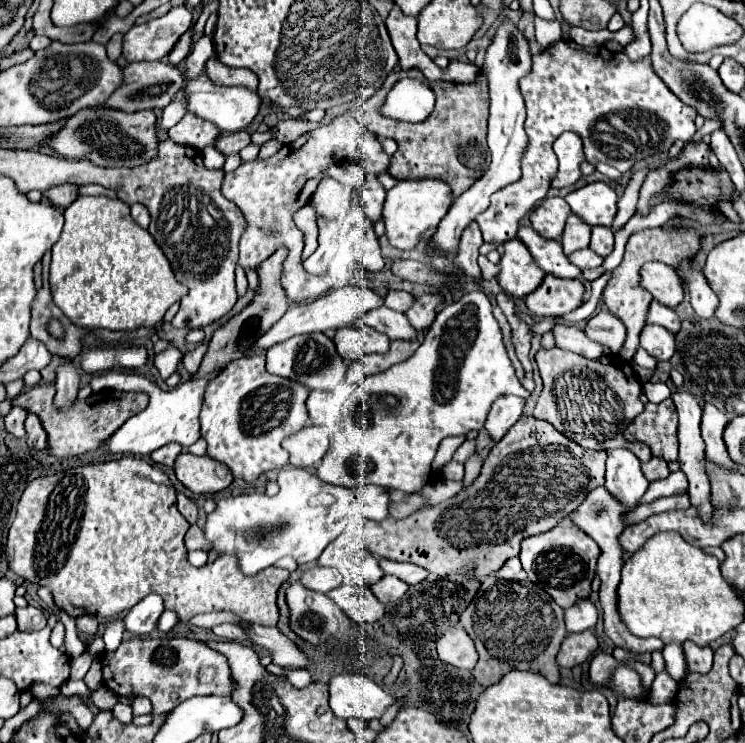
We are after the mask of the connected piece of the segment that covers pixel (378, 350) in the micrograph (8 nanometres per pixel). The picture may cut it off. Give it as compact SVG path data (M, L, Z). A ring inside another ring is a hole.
M339 328L337 334L335 334L335 346L337 346L337 352L341 354L341 358L351 364L355 360L359 360L359 356L363 354L383 354L383 352L389 352L389 346L391 346L391 340L383 334L383 332L377 332L373 328Z

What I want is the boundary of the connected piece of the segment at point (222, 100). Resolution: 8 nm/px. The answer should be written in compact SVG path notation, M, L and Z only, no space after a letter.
M207 72L199 74L195 80L189 80L175 96L173 96L173 102L179 102L179 100L185 100L187 104L187 112L191 114L197 114L199 118L203 120L209 120L213 122L223 134L229 134L229 132L237 132L237 130L243 130L257 114L259 110L259 104L261 104L261 98L257 92L251 92L243 86L217 86L209 76Z

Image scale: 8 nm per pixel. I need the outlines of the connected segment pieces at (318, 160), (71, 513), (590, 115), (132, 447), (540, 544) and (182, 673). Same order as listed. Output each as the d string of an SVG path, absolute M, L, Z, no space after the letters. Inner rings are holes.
M343 114L335 118L331 124L321 126L317 130L311 130L303 136L299 136L295 142L285 144L275 156L267 160L253 160L247 164L241 164L237 170L225 174L221 192L227 200L233 200L245 214L249 228L241 236L239 244L239 260L237 264L243 270L257 270L263 260L267 260L277 248L285 246L289 250L283 270L279 276L279 284L285 290L285 296L289 302L309 302L317 300L327 290L335 288L333 280L325 276L313 276L307 274L301 266L301 250L303 250L303 232L295 226L293 214L303 208L313 192L317 190L319 182L327 178L325 170L333 164L347 162L347 160L363 160L365 168L365 184L359 188L359 198L365 214L369 218L381 218L381 204L383 204L383 184L377 180L379 174L389 170L391 156L385 154L379 138L371 132L367 132L353 114ZM269 230L275 230L277 234L271 236Z
M125 456L121 460L87 464L33 480L17 502L17 516L9 528L5 554L13 574L25 582L49 588L55 606L71 618L77 618L79 614L109 618L131 610L149 594L159 594L165 608L173 610L181 622L189 622L193 616L207 612L233 612L243 622L275 626L279 622L277 590L289 578L290 572L270 566L257 576L243 576L235 568L231 556L221 556L211 564L195 568L187 562L183 544L187 530L189 522L175 508L175 488L167 474L141 458Z
M561 40L541 54L533 56L533 68L531 72L519 80L521 92L527 106L527 120L525 120L525 132L529 138L529 144L521 158L521 178L507 188L501 188L491 196L491 206L479 214L475 220L483 232L483 240L487 244L503 244L511 238L515 238L517 222L547 196L549 184L555 178L558 170L558 160L553 152L553 140L563 134L565 130L573 130L581 136L585 146L585 158L587 162L605 162L619 172L629 172L637 162L659 154L669 152L675 140L689 142L695 128L695 108L681 102L665 84L663 80L653 72L651 60L643 58L639 62L631 62L623 52L611 52L605 46L579 46L573 40Z
M127 374L129 382L135 388L143 388L149 394L149 404L143 412L131 416L117 432L113 432L103 444L99 446L99 452L111 452L111 454L133 454L133 456L145 456L151 454L153 450L177 442L181 446L191 446L199 438L199 404L203 400L203 388L207 380L211 378L201 378L195 382L185 382L179 384L173 390L161 390L157 384L149 382L147 378L141 378L137 374Z
M557 524L543 534L523 538L519 560L523 564L523 570L527 572L527 578L533 584L543 588L559 606L569 608L577 600L591 594L591 580L595 576L599 552L599 546L585 532L581 532L581 528Z
M131 638L121 642L115 652L101 654L103 682L117 696L145 696L151 700L151 716L169 712L179 700L199 694L231 696L235 690L235 680L227 658L201 640L189 638ZM201 666L215 668L215 680L211 684L199 684L197 672Z

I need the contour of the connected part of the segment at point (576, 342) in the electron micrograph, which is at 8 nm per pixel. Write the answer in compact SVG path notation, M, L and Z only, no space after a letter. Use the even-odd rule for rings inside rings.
M555 324L551 328L551 334L555 336L555 346L559 346L563 350L577 352L577 354L587 356L591 360L597 360L603 354L609 354L607 348L603 348L601 344L595 344L593 340L589 340L585 336L585 332L577 326L573 326L573 324Z

